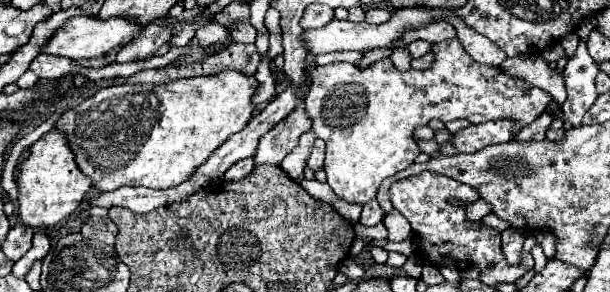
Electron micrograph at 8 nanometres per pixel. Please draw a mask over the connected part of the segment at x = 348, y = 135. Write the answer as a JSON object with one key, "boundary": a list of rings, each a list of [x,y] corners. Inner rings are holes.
{"boundary":[[[458,39],[436,43],[434,63],[426,71],[410,69],[406,73],[400,73],[388,59],[374,63],[370,69],[358,69],[352,63],[330,63],[324,67],[310,65],[306,67],[306,73],[312,79],[310,91],[306,95],[306,111],[312,117],[312,129],[318,133],[320,139],[326,141],[324,171],[328,177],[328,185],[340,199],[360,205],[366,205],[366,201],[376,197],[376,191],[384,179],[402,169],[408,169],[414,163],[414,159],[420,155],[420,149],[416,145],[416,139],[412,137],[412,131],[420,125],[426,125],[430,119],[440,119],[444,123],[466,119],[474,125],[496,119],[510,119],[514,121],[512,135],[518,135],[520,129],[536,121],[552,103],[552,97],[546,91],[504,73],[500,67],[476,63],[464,51]]]}

